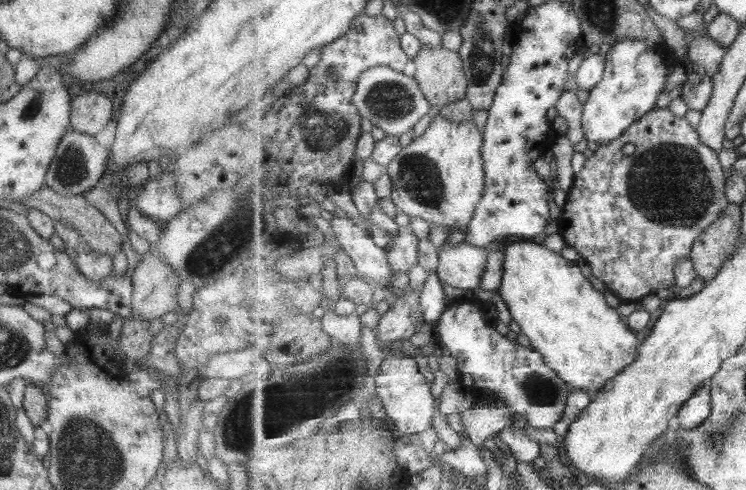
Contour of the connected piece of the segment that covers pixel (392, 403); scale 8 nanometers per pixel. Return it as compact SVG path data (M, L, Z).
M405 355L386 356L374 378L376 391L384 404L391 429L397 435L421 434L432 429L434 414L438 411L438 401L427 378L419 370L419 362Z

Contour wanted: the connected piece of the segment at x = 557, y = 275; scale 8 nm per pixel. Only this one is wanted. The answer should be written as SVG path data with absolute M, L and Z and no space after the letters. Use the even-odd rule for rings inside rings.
M513 240L503 251L506 257L504 260L503 284L501 284L499 292L501 292L501 296L503 296L503 300L505 300L505 304L512 314L512 320L520 327L522 334L528 338L528 341L531 346L535 348L535 351L544 356L548 366L551 367L552 370L555 370L557 374L560 375L561 380L569 384L572 390L586 390L592 394L596 394L607 384L607 381L612 381L612 379L621 374L627 366L631 366L637 362L637 358L640 357L640 347L643 344L639 344L639 338L637 338L636 332L628 326L625 318L617 314L616 308L608 304L605 295L603 293L601 294L599 290L595 290L593 282L583 276L583 272L581 272L579 266L569 259L566 259L560 253L553 252L553 250L546 248L545 245L535 243L532 240Z

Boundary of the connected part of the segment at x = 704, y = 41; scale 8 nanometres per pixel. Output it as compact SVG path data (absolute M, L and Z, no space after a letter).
M705 35L694 39L687 53L695 72L714 77L719 72L727 51L717 39Z

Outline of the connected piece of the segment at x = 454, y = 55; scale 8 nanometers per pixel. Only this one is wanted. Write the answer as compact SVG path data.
M422 45L413 62L416 67L413 77L420 82L431 105L441 109L466 99L468 75L459 52L445 46L434 49Z

